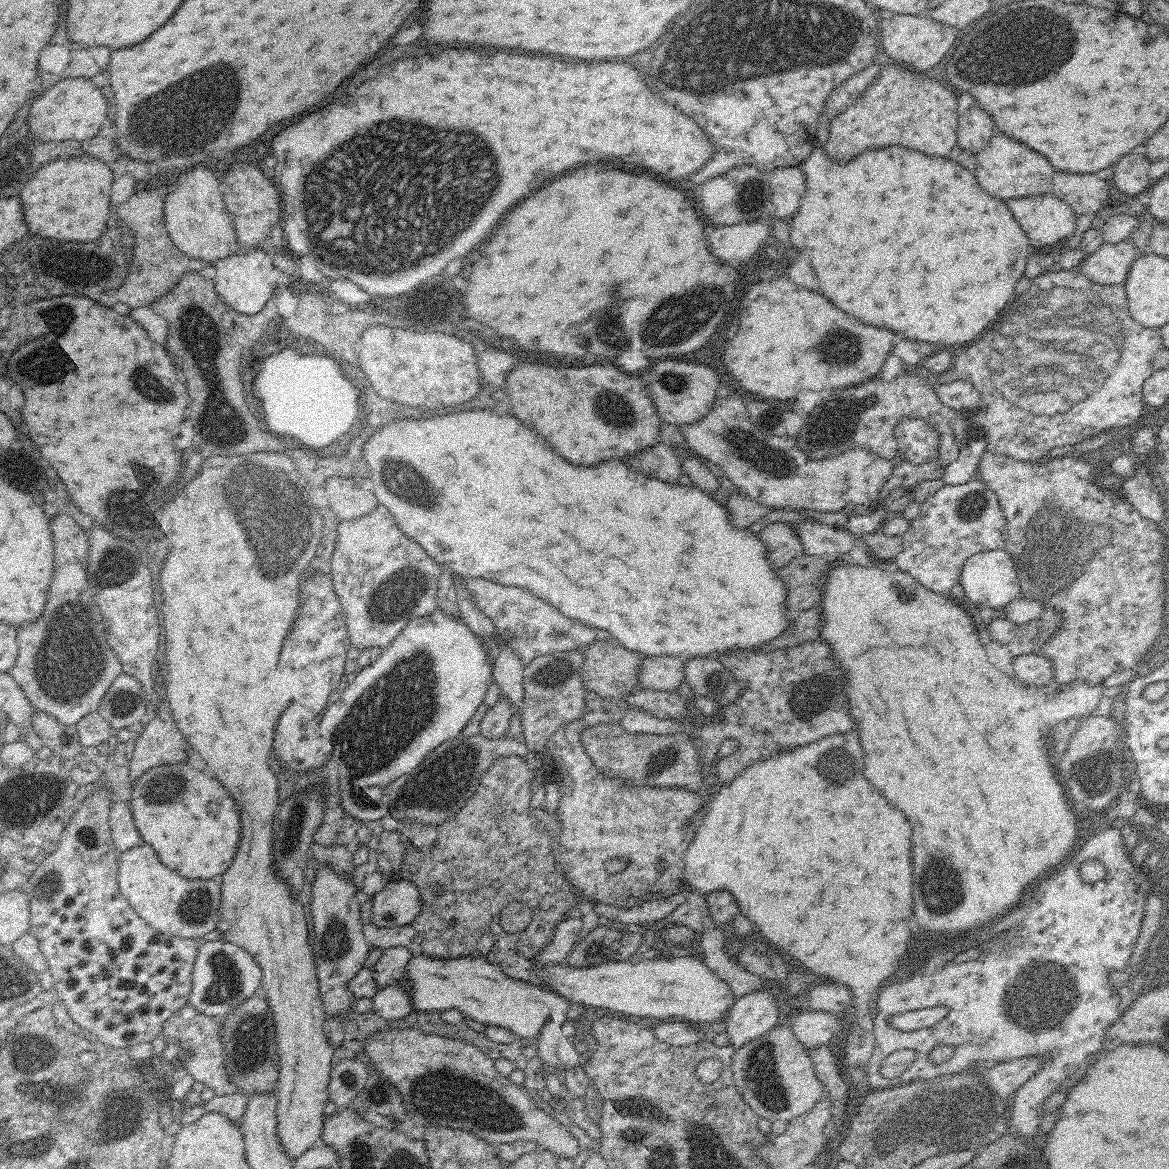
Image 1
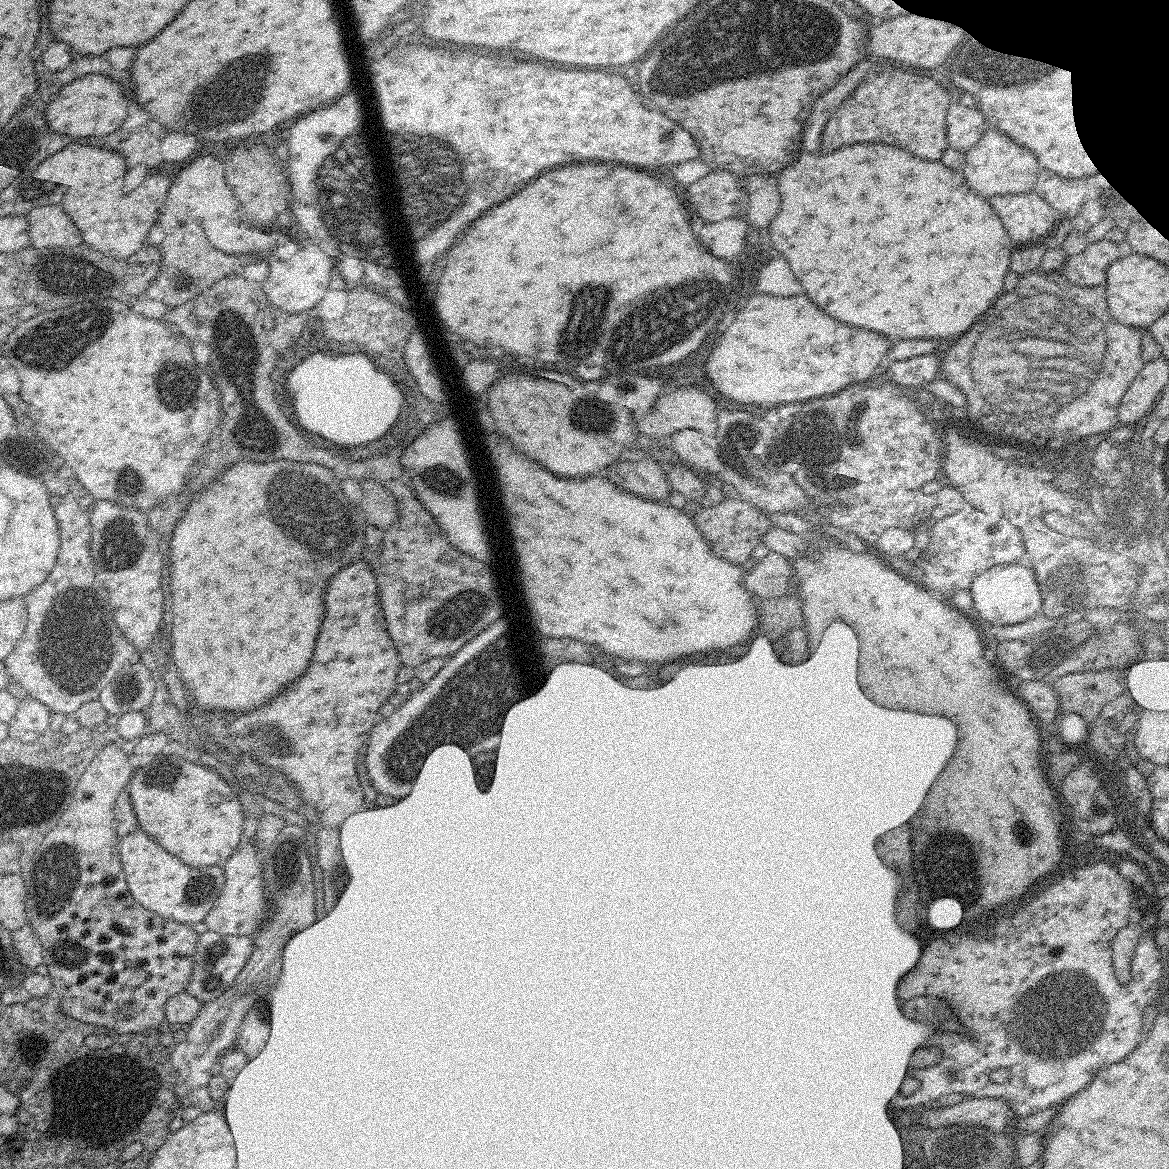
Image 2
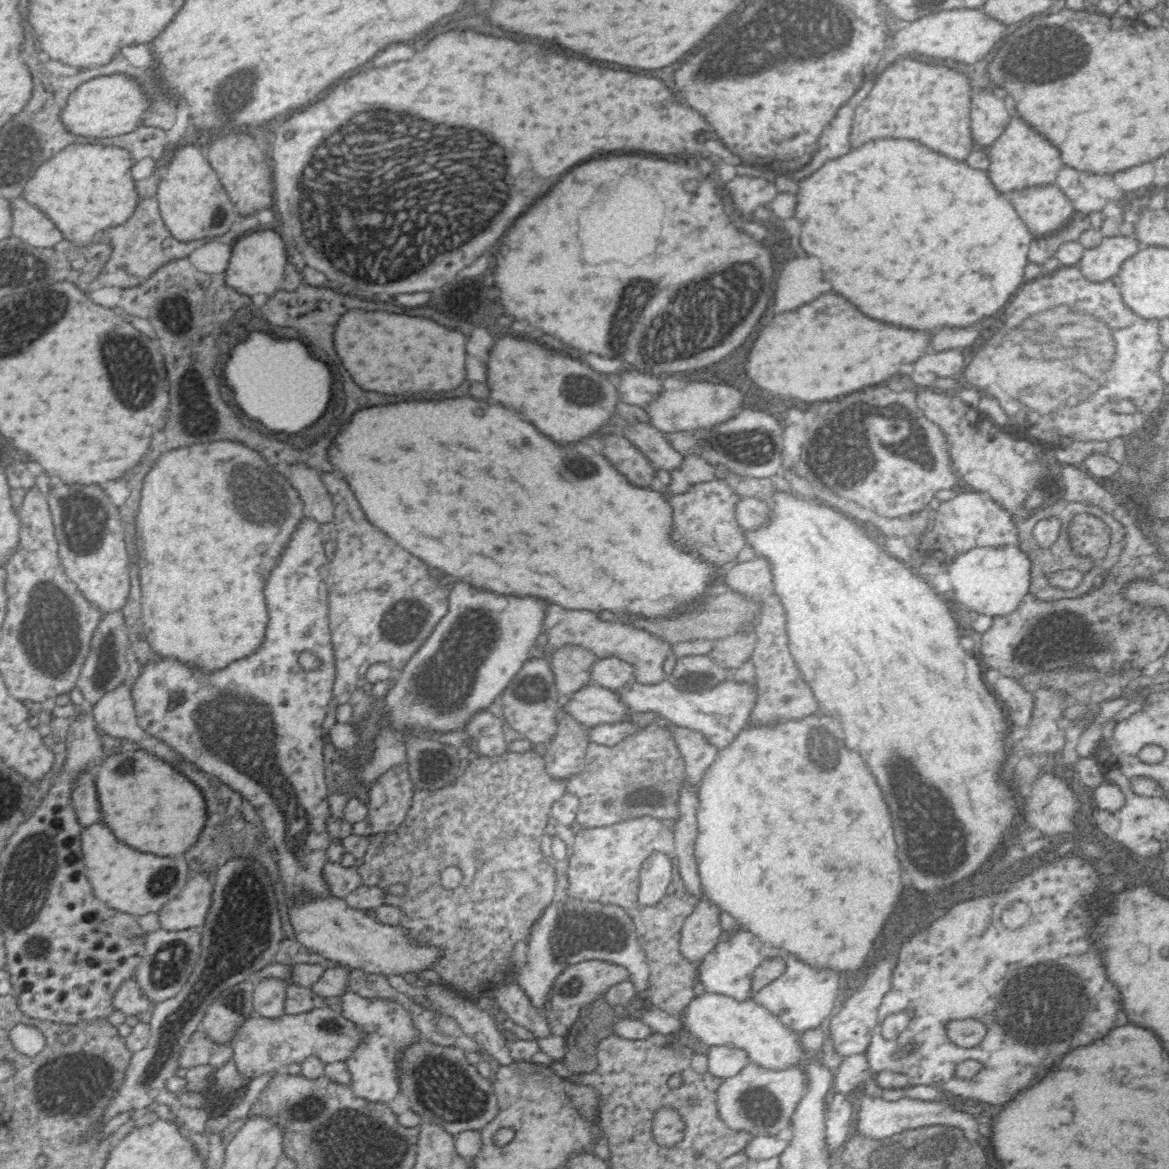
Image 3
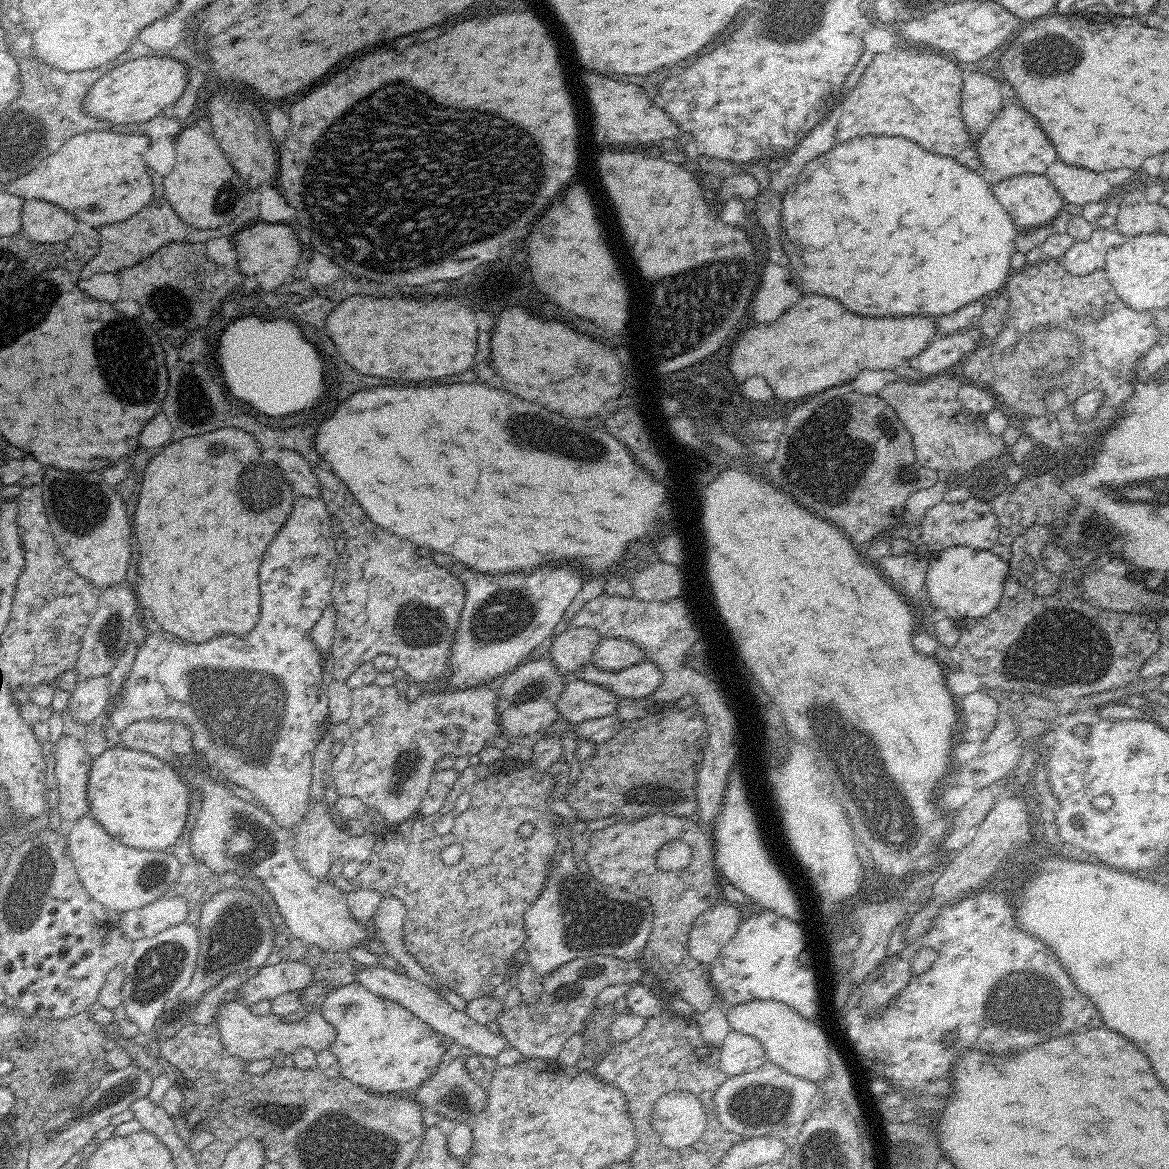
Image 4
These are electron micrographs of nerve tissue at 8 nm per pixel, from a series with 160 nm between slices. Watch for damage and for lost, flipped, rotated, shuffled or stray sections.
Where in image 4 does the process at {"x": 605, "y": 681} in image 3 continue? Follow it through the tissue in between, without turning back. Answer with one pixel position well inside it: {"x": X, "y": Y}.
{"x": 611, "y": 654}

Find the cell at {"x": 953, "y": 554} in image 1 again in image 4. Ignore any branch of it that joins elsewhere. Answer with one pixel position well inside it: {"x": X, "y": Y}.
{"x": 971, "y": 524}

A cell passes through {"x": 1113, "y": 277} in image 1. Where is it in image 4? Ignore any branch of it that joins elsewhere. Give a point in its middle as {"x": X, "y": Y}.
{"x": 1084, "y": 257}

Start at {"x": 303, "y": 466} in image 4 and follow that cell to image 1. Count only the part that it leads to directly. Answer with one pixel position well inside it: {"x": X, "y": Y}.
{"x": 347, "y": 502}

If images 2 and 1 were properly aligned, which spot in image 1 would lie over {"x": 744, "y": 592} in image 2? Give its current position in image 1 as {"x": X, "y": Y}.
{"x": 735, "y": 567}

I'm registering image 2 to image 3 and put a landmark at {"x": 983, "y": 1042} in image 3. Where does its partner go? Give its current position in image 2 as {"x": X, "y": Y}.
{"x": 994, "y": 1050}

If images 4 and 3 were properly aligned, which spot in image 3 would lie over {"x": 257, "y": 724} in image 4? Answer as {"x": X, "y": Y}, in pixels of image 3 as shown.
{"x": 248, "y": 727}

